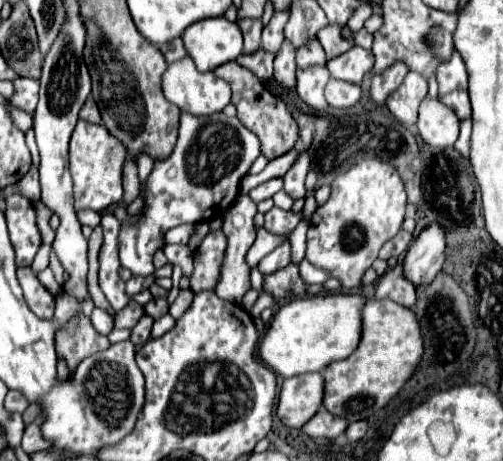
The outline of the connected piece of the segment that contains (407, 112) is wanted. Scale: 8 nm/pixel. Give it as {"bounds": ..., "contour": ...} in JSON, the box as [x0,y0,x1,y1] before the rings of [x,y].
{"bounds":[387,71,427,125],"contour":[[[411,71],[407,73],[401,87],[389,95],[387,107],[395,115],[395,119],[401,121],[403,125],[415,125],[417,109],[419,103],[425,99],[425,95],[427,95],[427,79]]]}

